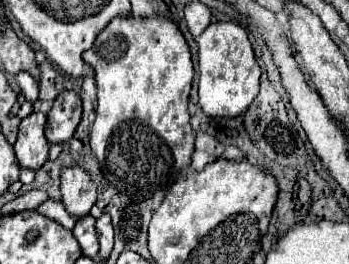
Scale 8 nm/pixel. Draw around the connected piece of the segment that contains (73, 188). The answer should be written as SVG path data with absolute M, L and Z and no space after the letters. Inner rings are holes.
M69 166L61 170L61 194L63 204L71 216L89 214L97 200L97 186L81 166Z

